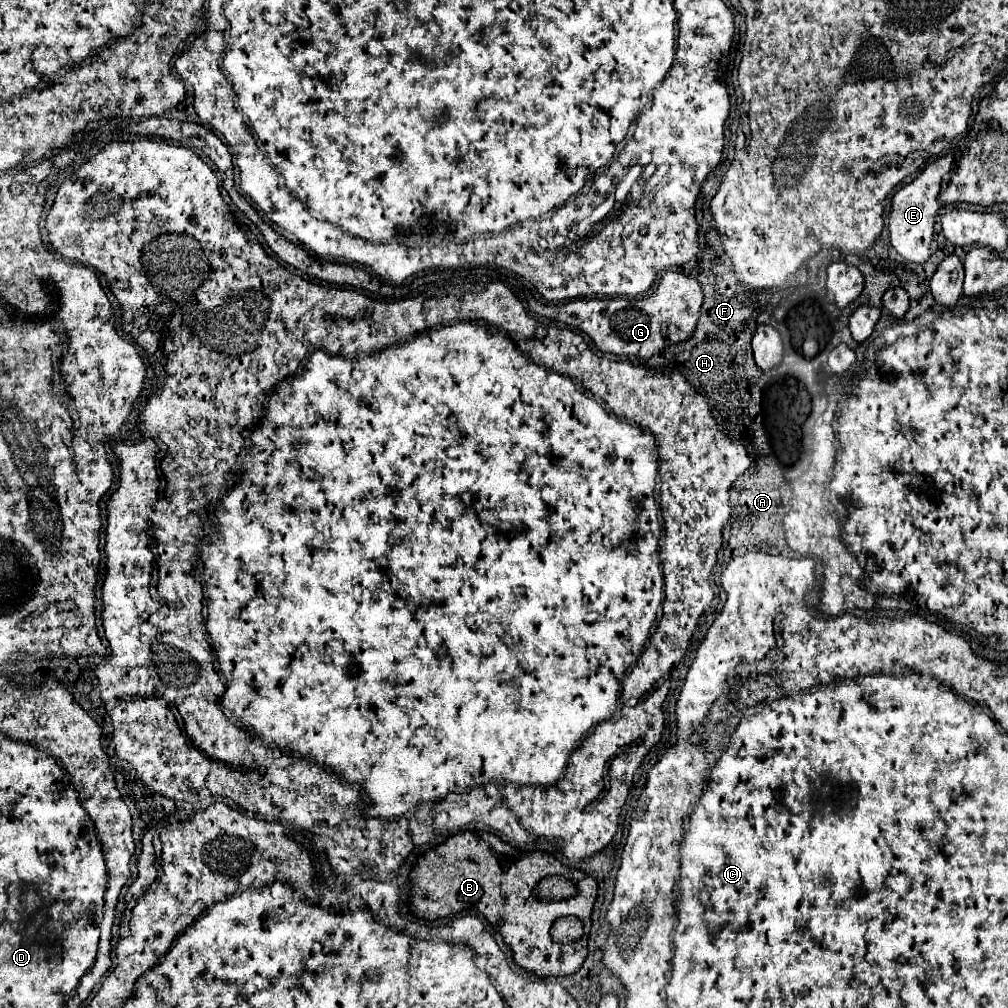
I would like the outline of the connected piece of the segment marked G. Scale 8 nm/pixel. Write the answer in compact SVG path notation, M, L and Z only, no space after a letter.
M668 271L662 275L656 291L640 299L576 299L562 305L544 305L540 301L530 301L530 309L538 315L582 329L590 335L600 351L648 359L668 345L662 335L664 321L672 321L672 343L678 343L692 335L700 317L702 303L703 292L696 279Z

